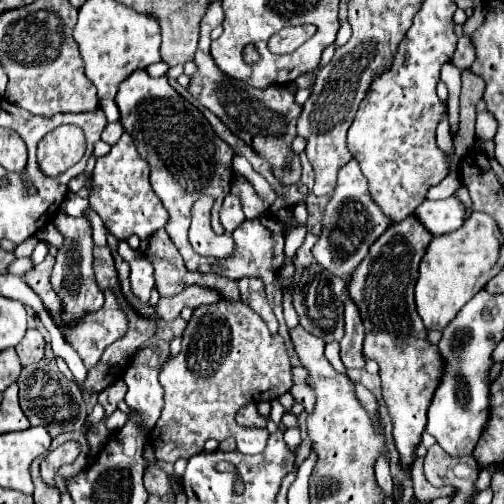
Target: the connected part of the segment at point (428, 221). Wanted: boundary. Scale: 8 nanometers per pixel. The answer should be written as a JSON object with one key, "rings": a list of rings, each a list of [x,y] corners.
{"rings":[[[449,196],[447,200],[425,200],[415,214],[433,236],[439,236],[453,232],[463,224],[465,206],[457,196]]]}

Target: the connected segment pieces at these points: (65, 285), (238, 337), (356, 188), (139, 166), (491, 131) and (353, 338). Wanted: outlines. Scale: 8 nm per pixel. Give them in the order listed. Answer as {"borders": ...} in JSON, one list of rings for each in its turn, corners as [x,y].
{"borders":[[[[57,214],[53,218],[53,224],[59,228],[59,232],[65,236],[63,248],[57,252],[55,268],[51,274],[51,284],[55,292],[61,296],[65,306],[65,316],[83,316],[85,312],[93,312],[103,306],[103,292],[97,288],[97,282],[93,280],[93,240],[91,240],[91,224],[87,218],[73,218],[67,214]]],[[[215,302],[215,304],[205,304],[205,306],[199,306],[197,310],[193,310],[193,316],[187,322],[187,328],[183,332],[183,348],[181,348],[181,352],[177,356],[169,354],[169,358],[163,362],[161,372],[159,372],[159,382],[165,388],[165,406],[163,406],[163,412],[161,412],[155,428],[153,428],[153,432],[151,432],[151,444],[153,444],[153,450],[155,450],[157,460],[167,460],[167,462],[175,462],[179,458],[191,458],[191,456],[195,456],[197,452],[203,450],[203,444],[209,438],[213,438],[217,442],[221,442],[225,438],[235,438],[237,444],[236,450],[243,452],[243,454],[259,454],[259,452],[263,452],[270,435],[268,430],[266,428],[237,426],[235,424],[235,414],[237,414],[237,410],[241,406],[245,406],[249,402],[275,400],[277,396],[281,396],[283,392],[287,392],[291,388],[291,384],[293,384],[291,382],[291,362],[289,362],[289,356],[285,352],[283,338],[279,334],[277,336],[269,336],[269,330],[267,330],[265,322],[261,320],[261,316],[253,308],[249,308],[247,304],[243,304],[243,302]]],[[[351,160],[349,164],[345,164],[339,170],[335,194],[325,208],[323,230],[321,230],[319,242],[313,248],[313,256],[315,256],[317,264],[321,264],[323,268],[329,268],[329,272],[333,272],[335,276],[341,276],[341,278],[349,276],[361,264],[361,260],[367,256],[369,246],[390,225],[389,219],[380,209],[379,212],[371,212],[373,204],[369,190],[367,190],[367,180],[361,176],[359,164],[355,160]]],[[[127,132],[119,138],[119,142],[111,148],[109,154],[97,158],[97,164],[95,164],[95,170],[93,170],[93,184],[91,184],[91,190],[89,190],[89,204],[101,216],[101,220],[107,226],[107,230],[117,240],[127,240],[131,234],[137,234],[141,240],[145,240],[155,230],[165,226],[167,212],[165,212],[161,200],[151,190],[151,184],[149,184],[149,164],[137,154],[135,144],[133,144],[133,140],[131,140],[131,136]]],[[[487,110],[482,111],[476,116],[475,137],[483,140],[491,140],[497,131],[497,122],[493,115]]],[[[347,296],[345,300],[345,336],[341,338],[341,360],[345,368],[363,368],[363,340],[365,330],[357,304]]]]}

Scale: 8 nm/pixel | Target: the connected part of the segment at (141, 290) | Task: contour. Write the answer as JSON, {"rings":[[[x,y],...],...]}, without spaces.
{"rings":[[[119,242],[119,248],[117,248],[119,256],[127,260],[129,268],[131,268],[131,290],[143,300],[147,302],[149,300],[149,292],[155,284],[155,278],[153,278],[153,264],[149,262],[149,258],[145,256],[143,250],[133,250],[129,244],[125,242]]]}

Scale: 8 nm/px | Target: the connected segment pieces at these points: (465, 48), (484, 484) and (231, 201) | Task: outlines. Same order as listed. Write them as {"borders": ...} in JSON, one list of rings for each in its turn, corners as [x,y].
{"borders":[[[[463,34],[459,38],[459,44],[457,44],[457,50],[455,50],[455,56],[451,60],[451,64],[455,64],[457,68],[469,68],[475,60],[475,48],[471,44],[471,36]]],[[[491,464],[487,468],[482,469],[478,475],[478,479],[476,481],[476,489],[478,491],[482,491],[490,487],[491,484],[491,472],[495,472],[498,468]]],[[[233,194],[225,196],[225,202],[223,202],[221,212],[219,212],[219,220],[221,220],[223,228],[227,228],[227,230],[235,230],[245,220],[237,196],[233,196]]]]}

